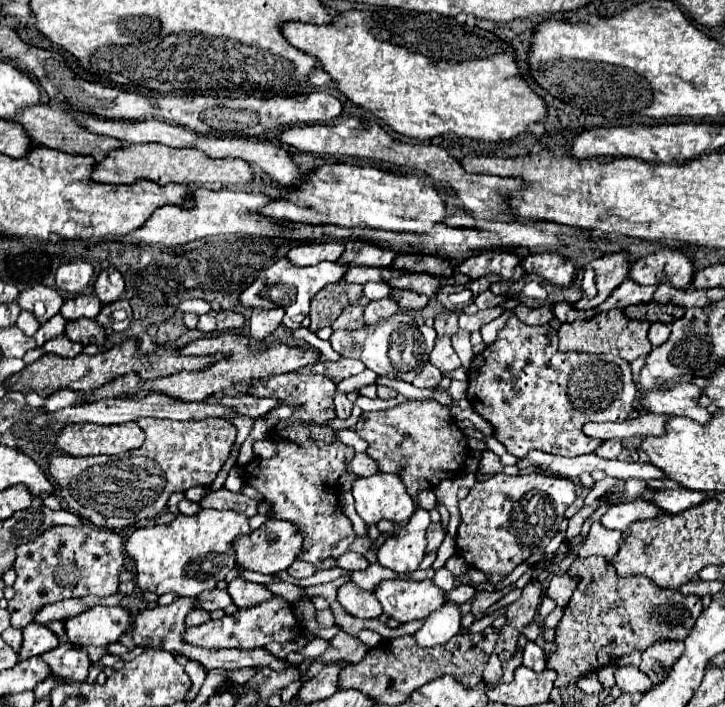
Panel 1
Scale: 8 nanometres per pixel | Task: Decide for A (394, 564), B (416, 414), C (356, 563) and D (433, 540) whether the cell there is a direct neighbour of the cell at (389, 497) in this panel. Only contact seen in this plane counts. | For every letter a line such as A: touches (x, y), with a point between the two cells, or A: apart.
A: touches (412, 515)
B: touches (402, 482)
C: apart
D: apart

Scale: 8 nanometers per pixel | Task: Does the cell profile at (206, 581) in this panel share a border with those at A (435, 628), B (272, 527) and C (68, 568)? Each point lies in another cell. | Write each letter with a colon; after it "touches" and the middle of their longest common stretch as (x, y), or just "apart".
A: apart
B: touches (233, 548)
C: touches (123, 549)

